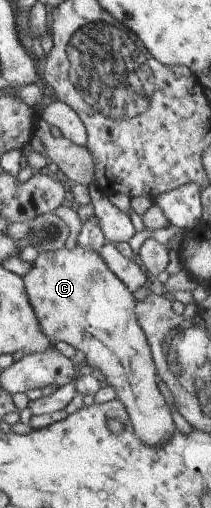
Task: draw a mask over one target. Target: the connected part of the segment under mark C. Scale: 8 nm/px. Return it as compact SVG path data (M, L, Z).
M76 245L71 249L55 249L49 250L48 252L35 252L35 256L31 258L31 267L28 272L25 272L21 279L23 280L24 290L26 291L29 303L31 304L32 310L35 312L36 318L39 320L39 325L41 331L52 341L64 341L66 344L73 346L75 350L81 355L84 363L91 366L93 369L96 368L98 372L101 372L102 382L112 386L115 392L115 398L120 400L124 405L126 412L128 413L131 425L133 426L133 431L135 435L141 440L141 443L146 443L151 447L155 447L160 443L163 443L170 435L171 432L175 430L174 423L172 423L172 418L170 417L170 410L166 406L166 402L162 397L162 394L158 391L156 387L157 375L155 374L155 366L153 363L153 358L149 349L149 344L147 343L146 337L140 329L136 315L135 315L135 304L136 300L119 278L116 278L112 271L107 267L107 264L101 259L99 252L97 250L85 249Z

